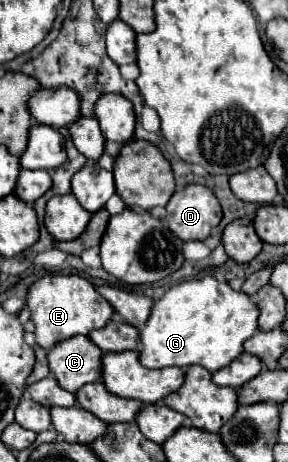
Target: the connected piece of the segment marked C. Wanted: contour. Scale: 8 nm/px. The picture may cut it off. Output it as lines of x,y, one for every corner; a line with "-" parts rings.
75,335
63,343
57,343
57,347
47,353
47,359
57,383
71,393
103,377
103,351
85,335

